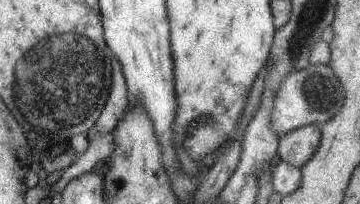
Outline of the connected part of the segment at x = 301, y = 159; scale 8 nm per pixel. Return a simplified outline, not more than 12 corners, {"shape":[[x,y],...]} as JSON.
{"shape":[[320,124],[283,133],[278,160],[303,168],[319,148]]}

